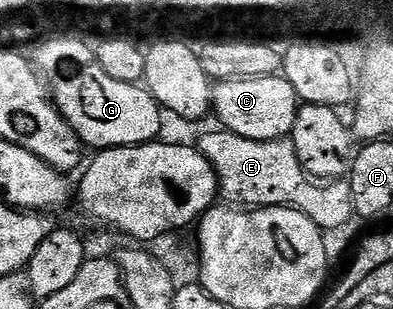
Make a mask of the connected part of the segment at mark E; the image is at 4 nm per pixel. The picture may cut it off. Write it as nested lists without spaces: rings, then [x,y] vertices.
[[[227,131],[219,132],[206,134],[198,142],[198,148],[220,174],[222,193],[225,198],[229,197],[229,202],[244,207],[282,205],[298,209],[324,231],[340,229],[348,220],[356,217],[351,180],[321,183],[309,177],[291,140],[255,141]]]

